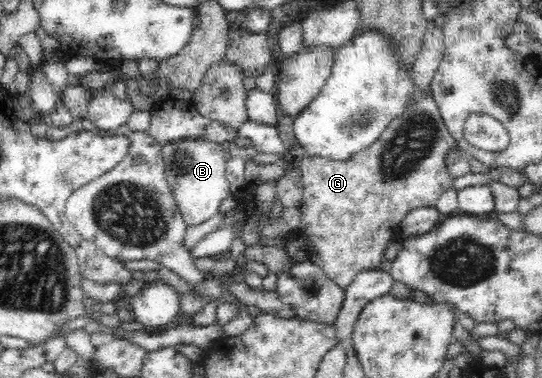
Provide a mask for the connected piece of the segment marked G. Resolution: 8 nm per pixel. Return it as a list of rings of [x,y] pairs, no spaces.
[[[429,19],[423,37],[421,52],[412,66],[411,79],[415,86],[414,95],[406,101],[405,111],[389,122],[385,133],[365,150],[359,151],[347,161],[330,160],[313,156],[304,156],[299,169],[302,173],[302,198],[297,206],[302,221],[298,235],[309,241],[309,259],[329,277],[339,288],[346,292],[347,287],[355,280],[360,271],[377,270],[384,260],[384,249],[399,227],[389,227],[401,220],[412,209],[433,207],[442,193],[452,187],[451,172],[448,171],[447,159],[453,151],[459,151],[457,141],[449,134],[438,105],[430,91],[431,81],[439,69],[445,54],[445,43],[441,27]]]

